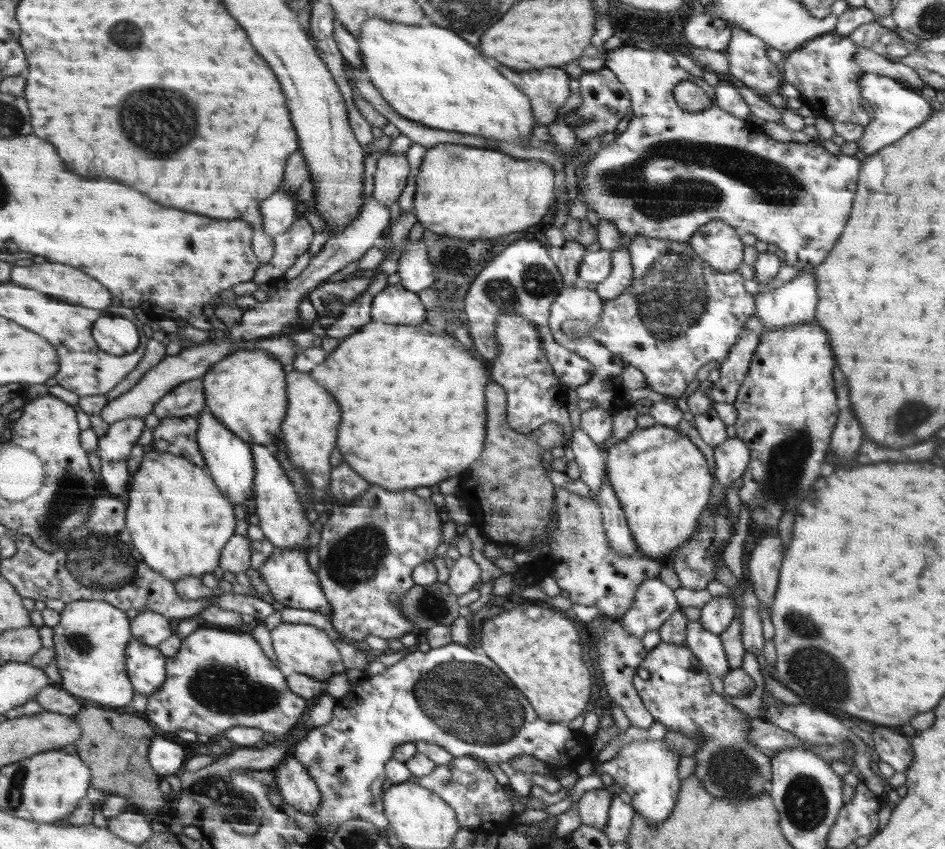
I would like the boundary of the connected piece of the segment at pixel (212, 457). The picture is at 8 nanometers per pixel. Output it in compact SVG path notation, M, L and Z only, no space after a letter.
M206 408L198 416L200 422L199 442L208 461L208 467L212 476L215 476L220 489L226 493L232 503L242 503L250 510L248 502L252 502L252 492L254 492L255 460L251 450L251 445L242 437L236 436L224 421L220 421L212 410Z

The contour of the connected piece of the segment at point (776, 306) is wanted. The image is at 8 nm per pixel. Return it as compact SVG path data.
M810 270L780 288L766 294L757 294L754 315L760 318L764 332L814 319L819 304L816 280L814 270Z

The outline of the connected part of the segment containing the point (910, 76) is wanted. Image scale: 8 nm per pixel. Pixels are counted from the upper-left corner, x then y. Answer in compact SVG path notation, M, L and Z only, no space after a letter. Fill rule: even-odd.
M857 46L856 59L854 62L864 70L864 73L873 72L882 76L889 76L894 79L900 79L902 82L906 82L910 87L916 88L916 90L922 90L928 86L926 82L920 80L920 76L916 74L914 68L904 64L903 62L894 62L880 56L872 49Z

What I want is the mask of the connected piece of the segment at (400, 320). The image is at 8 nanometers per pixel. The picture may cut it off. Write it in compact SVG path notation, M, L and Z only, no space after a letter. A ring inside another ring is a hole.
M401 283L388 285L372 301L371 316L374 321L388 324L424 323L424 305L418 294L402 287Z

